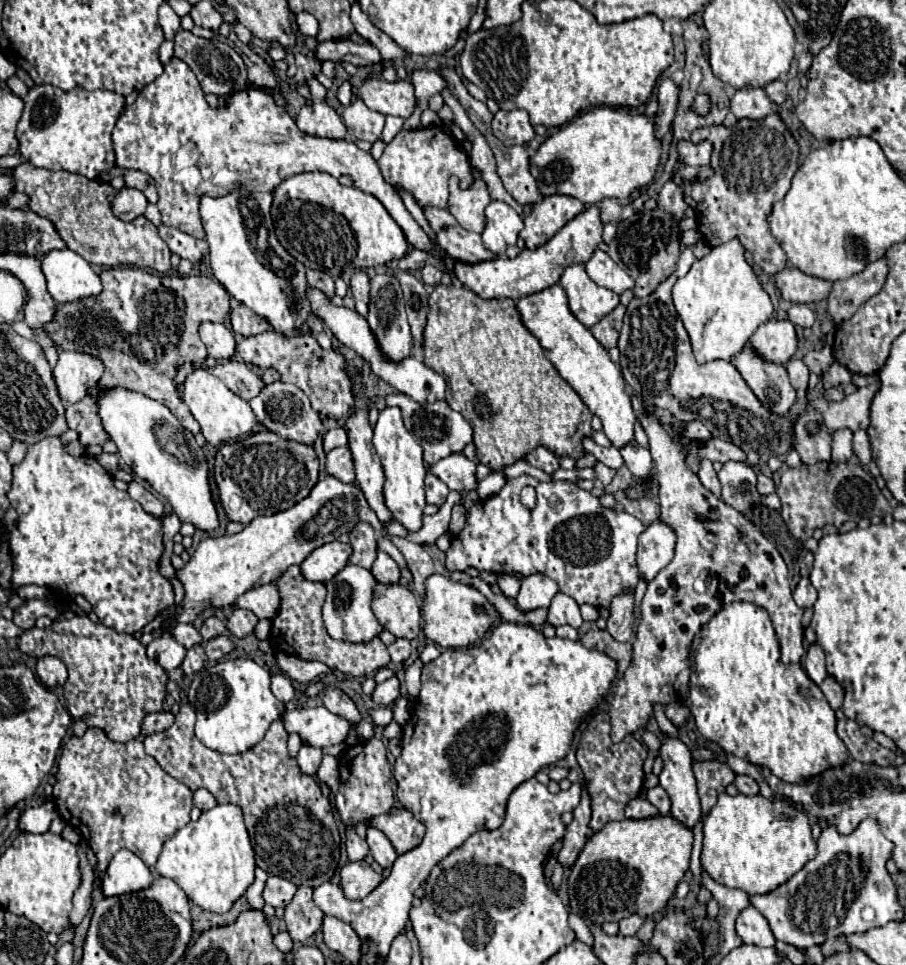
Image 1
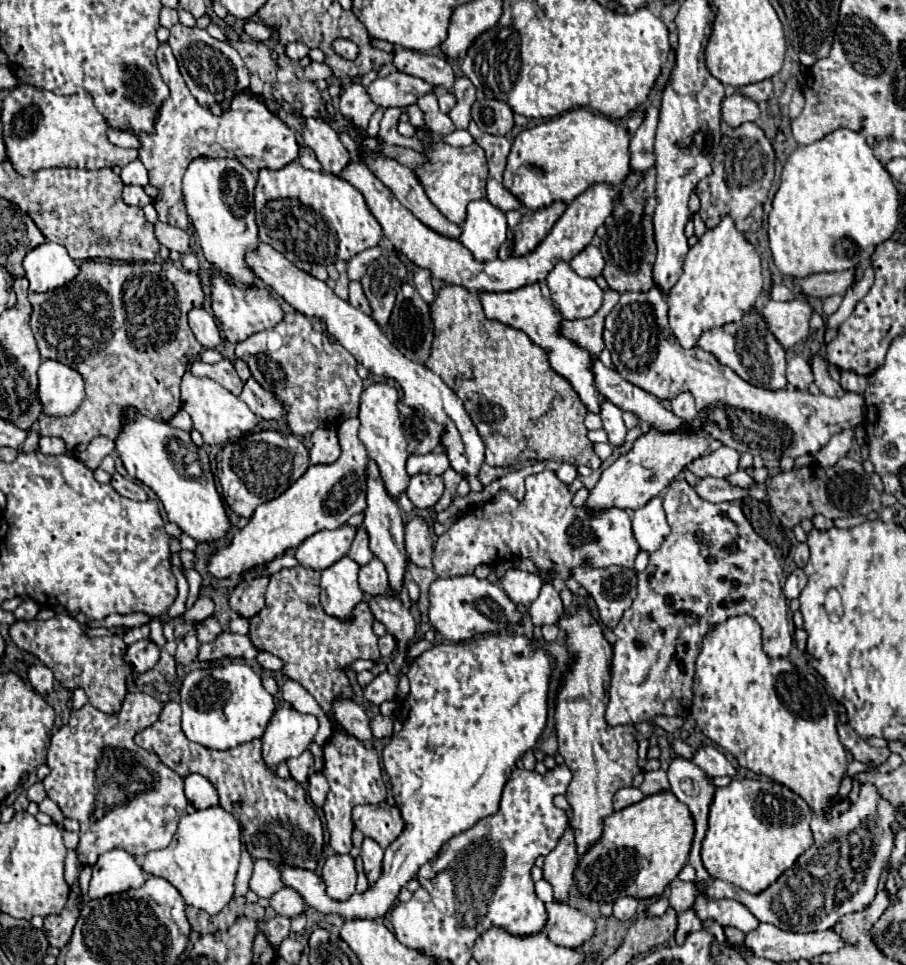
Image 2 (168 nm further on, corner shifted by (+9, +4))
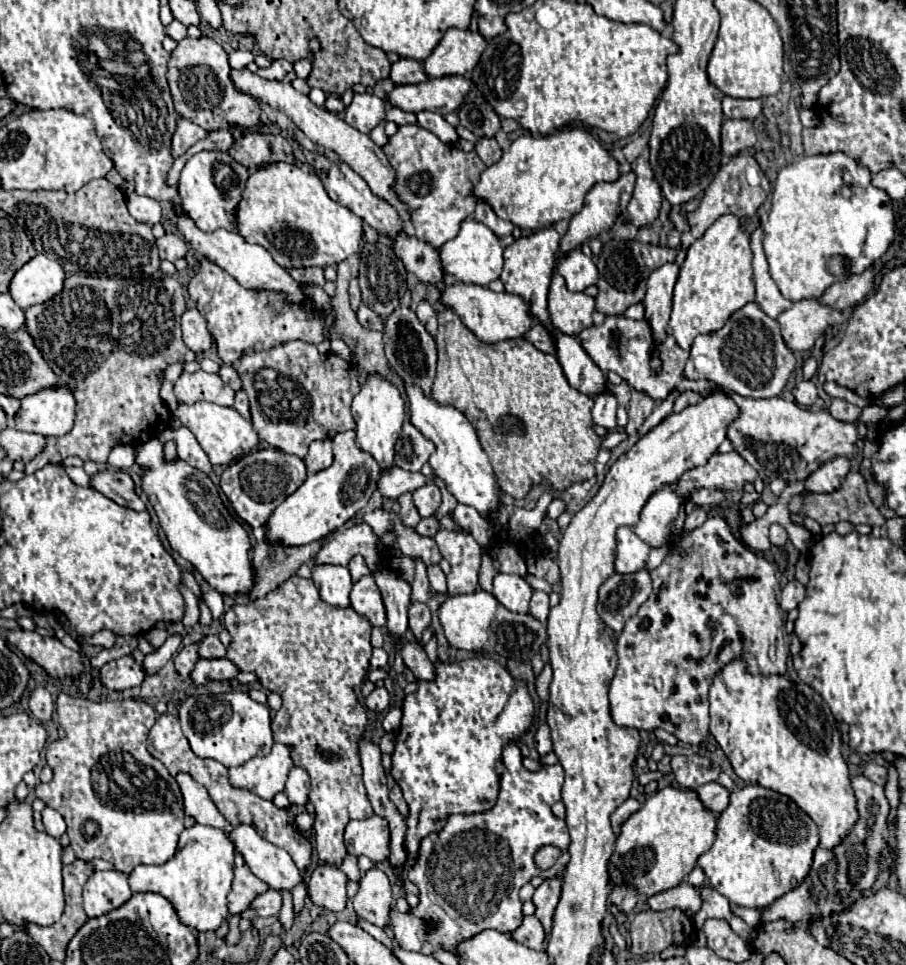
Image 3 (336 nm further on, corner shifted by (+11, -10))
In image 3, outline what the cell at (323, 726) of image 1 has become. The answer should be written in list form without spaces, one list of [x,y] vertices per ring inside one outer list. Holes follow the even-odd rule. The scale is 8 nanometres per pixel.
[[[274,744],[270,754],[252,758],[238,768],[230,768],[230,782],[238,788],[252,790],[260,798],[272,800],[284,790],[284,782],[292,766],[292,746]]]

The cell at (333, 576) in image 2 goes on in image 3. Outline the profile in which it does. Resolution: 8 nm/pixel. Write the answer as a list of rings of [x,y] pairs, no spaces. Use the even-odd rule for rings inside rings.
[[[314,566],[312,580],[320,592],[322,602],[332,608],[348,608],[350,606],[350,590],[352,578],[348,568],[344,566]]]

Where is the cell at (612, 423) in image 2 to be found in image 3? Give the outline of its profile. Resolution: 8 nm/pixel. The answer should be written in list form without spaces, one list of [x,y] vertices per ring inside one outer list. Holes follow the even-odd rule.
[[[606,392],[600,396],[594,396],[594,408],[592,408],[592,418],[594,424],[604,426],[606,430],[616,428],[616,396]]]

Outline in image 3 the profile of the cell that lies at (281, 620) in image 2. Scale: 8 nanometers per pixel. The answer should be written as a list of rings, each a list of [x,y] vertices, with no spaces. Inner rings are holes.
[[[292,576],[262,600],[232,606],[224,614],[224,626],[232,634],[232,644],[228,646],[226,656],[242,672],[256,672],[264,688],[282,696],[282,708],[272,720],[274,740],[294,746],[294,764],[310,774],[310,802],[316,808],[316,850],[322,862],[340,866],[348,854],[342,840],[348,820],[366,819],[374,814],[366,796],[362,766],[358,760],[358,738],[366,726],[366,712],[354,694],[354,686],[364,682],[370,668],[372,624],[352,608],[330,610],[330,606],[318,598],[318,590],[312,580]]]

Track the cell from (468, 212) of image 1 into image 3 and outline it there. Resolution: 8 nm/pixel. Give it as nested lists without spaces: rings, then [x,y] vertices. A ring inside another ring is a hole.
[[[418,124],[400,126],[398,132],[388,138],[384,154],[396,170],[394,190],[398,190],[398,196],[410,206],[416,236],[434,248],[452,240],[460,230],[460,222],[474,214],[474,186],[486,170],[482,160],[474,152],[462,152],[452,144],[442,144],[436,134]]]

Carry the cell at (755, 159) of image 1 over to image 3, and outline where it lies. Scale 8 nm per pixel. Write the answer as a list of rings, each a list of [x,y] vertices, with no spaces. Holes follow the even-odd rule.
[[[744,150],[744,152],[738,152],[736,156],[732,156],[726,164],[720,166],[718,174],[714,176],[714,180],[710,182],[710,186],[704,190],[704,194],[700,196],[700,206],[698,210],[686,214],[688,218],[688,224],[692,228],[692,234],[694,238],[702,238],[704,232],[714,224],[716,218],[724,216],[724,214],[734,214],[738,216],[740,224],[746,226],[748,220],[756,214],[756,210],[760,208],[760,204],[766,200],[770,192],[770,182],[766,178],[766,174],[762,172],[762,168],[758,166],[756,158]]]

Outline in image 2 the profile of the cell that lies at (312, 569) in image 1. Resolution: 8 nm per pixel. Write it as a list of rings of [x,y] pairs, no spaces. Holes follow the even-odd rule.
[[[350,524],[336,530],[316,532],[296,548],[296,558],[306,568],[324,570],[348,554],[354,536],[356,528]]]

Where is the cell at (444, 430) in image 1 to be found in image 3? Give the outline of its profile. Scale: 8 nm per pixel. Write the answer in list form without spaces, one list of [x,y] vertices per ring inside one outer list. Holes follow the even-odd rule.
[[[404,420],[402,436],[396,442],[396,460],[394,460],[394,464],[404,468],[404,470],[418,472],[428,462],[432,452],[434,452],[434,444],[430,440],[426,440],[412,426],[410,420]]]

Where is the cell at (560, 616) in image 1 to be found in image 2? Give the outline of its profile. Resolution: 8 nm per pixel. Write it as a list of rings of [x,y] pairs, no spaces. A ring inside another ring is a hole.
[[[544,584],[538,598],[528,606],[528,614],[534,622],[534,626],[544,626],[544,624],[556,624],[560,618],[560,612],[564,610],[562,600],[558,592],[552,588],[552,584]]]

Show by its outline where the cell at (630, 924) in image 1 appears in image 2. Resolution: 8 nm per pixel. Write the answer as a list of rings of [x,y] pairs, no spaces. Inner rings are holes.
[[[622,896],[620,900],[614,902],[614,916],[618,920],[632,920],[638,908],[638,900],[632,896]]]

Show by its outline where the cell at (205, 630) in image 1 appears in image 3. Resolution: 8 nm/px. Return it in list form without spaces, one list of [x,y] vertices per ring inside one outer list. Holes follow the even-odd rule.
[[[208,634],[208,636],[204,636],[204,640],[198,646],[198,654],[200,654],[200,658],[224,658],[226,648],[216,634]]]

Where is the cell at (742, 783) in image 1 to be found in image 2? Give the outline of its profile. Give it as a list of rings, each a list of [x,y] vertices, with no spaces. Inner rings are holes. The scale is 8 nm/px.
[[[702,746],[694,752],[692,762],[700,766],[708,776],[736,776],[736,768],[726,760],[726,756],[714,746]]]

